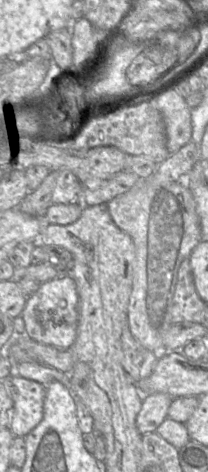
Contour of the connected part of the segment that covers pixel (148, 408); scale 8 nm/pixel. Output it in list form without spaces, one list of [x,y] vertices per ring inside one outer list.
[[[165,393],[145,394],[141,410],[136,418],[136,427],[141,435],[155,432],[168,418],[167,413],[173,398]]]

